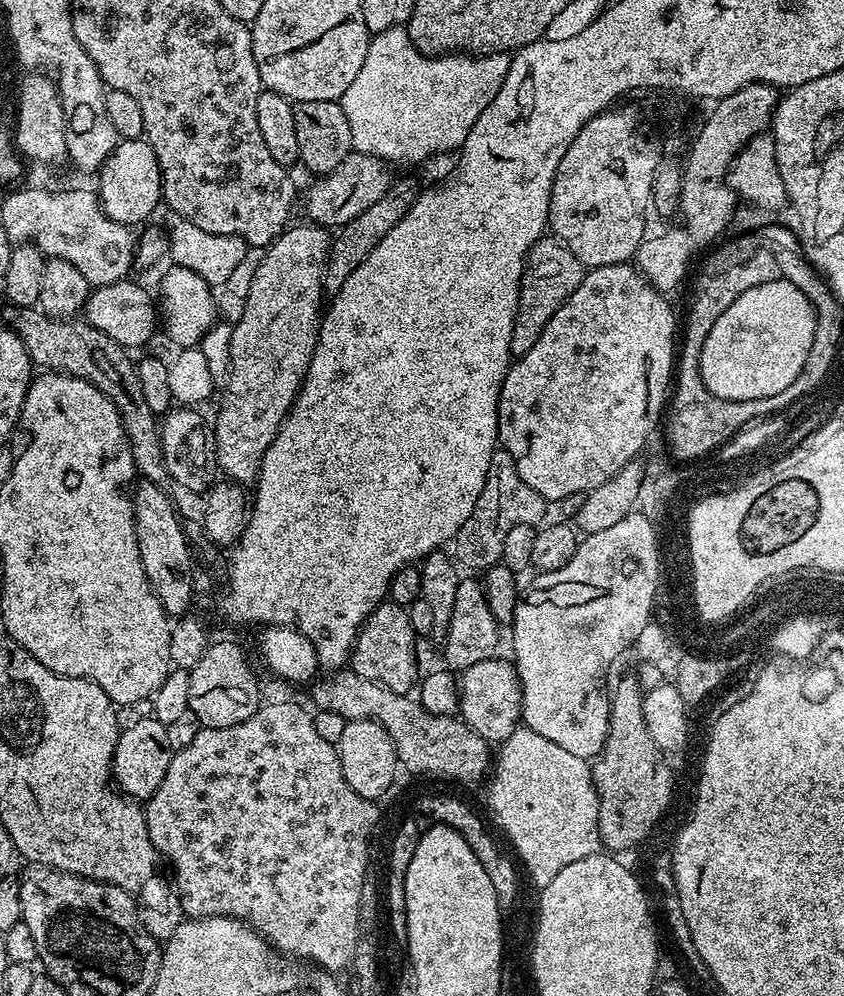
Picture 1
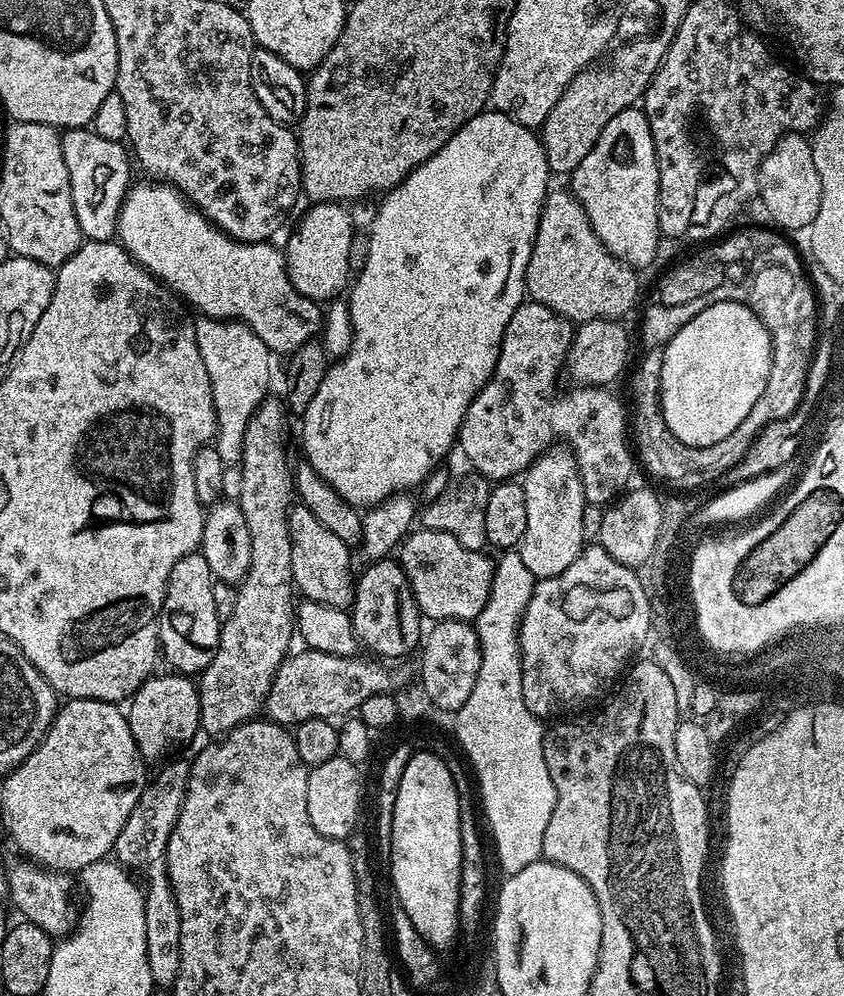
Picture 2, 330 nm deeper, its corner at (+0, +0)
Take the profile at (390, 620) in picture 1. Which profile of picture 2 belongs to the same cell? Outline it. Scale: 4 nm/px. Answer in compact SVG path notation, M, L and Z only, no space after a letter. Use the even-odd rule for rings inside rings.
M301 502L288 511L288 525L292 582L299 595L305 600L313 600L331 608L347 609L354 595L352 556L348 553L351 552L350 546L324 527Z

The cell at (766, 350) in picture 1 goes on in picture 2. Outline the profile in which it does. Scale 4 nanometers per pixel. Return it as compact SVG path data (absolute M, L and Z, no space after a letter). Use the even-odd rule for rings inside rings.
M709 302L705 304L702 314L698 314L698 318L690 318L690 322L686 322L686 326L682 326L682 330L678 330L678 334L674 334L674 338L670 343L664 345L662 351L664 361L662 362L660 382L661 414L665 416L668 430L673 432L674 437L678 438L678 442L685 443L688 447L706 448L713 446L716 442L722 442L722 438L726 438L726 434L733 433L734 429L742 423L742 418L746 418L746 414L749 414L753 409L754 402L758 402L762 390L767 386L772 360L772 339L764 323L745 304L738 302Z

